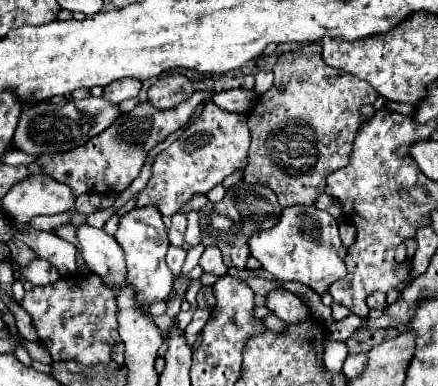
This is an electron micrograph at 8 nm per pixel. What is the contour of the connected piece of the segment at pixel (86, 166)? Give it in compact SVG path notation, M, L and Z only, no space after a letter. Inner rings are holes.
M196 91L196 95L192 95L188 101L180 103L172 111L158 111L148 101L138 103L130 113L122 113L120 119L116 119L116 123L108 127L108 131L96 135L96 139L90 139L88 143L66 153L40 155L36 163L42 167L46 175L72 187L74 197L82 193L96 193L102 197L120 195L138 177L140 169L148 159L148 153L168 135L172 135L182 125L186 125L194 113L194 107L202 101L204 101L204 93Z

